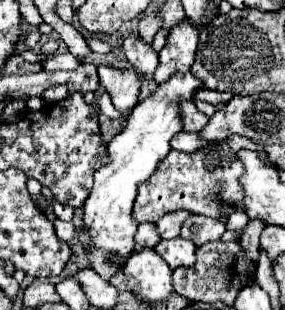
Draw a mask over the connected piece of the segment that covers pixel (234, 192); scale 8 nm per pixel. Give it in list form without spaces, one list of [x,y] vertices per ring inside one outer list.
[[[229,137],[227,141],[215,141],[213,145],[197,151],[197,153],[181,153],[171,151],[155,169],[149,181],[141,183],[137,189],[137,199],[133,207],[133,219],[137,223],[157,223],[165,213],[187,209],[197,215],[221,217],[233,211],[243,211],[243,193],[239,175],[243,173],[241,161],[235,159],[239,149],[253,149],[261,157],[267,157],[265,149],[255,141],[245,137]]]

